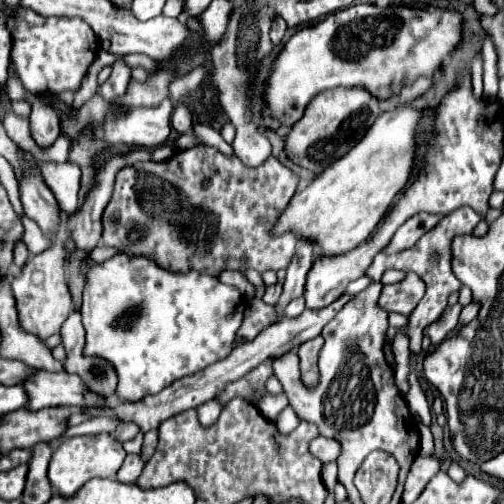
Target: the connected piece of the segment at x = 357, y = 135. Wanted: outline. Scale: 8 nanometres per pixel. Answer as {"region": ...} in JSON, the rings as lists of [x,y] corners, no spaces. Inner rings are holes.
{"region":[[[355,87],[323,91],[309,101],[303,117],[291,127],[285,137],[285,153],[295,165],[319,173],[333,161],[341,159],[365,135],[379,113],[379,101],[367,89]]]}

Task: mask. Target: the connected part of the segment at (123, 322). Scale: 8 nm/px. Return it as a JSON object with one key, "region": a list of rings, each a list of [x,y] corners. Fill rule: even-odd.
{"region":[[[125,253],[115,255],[109,261],[103,261],[99,265],[93,265],[87,273],[87,285],[85,285],[85,293],[83,293],[83,327],[87,331],[87,345],[85,345],[85,353],[89,355],[99,355],[105,357],[107,361],[111,361],[117,369],[119,375],[119,385],[117,385],[117,395],[121,401],[139,401],[145,395],[151,393],[159,393],[165,385],[171,385],[173,381],[187,377],[189,373],[197,373],[201,369],[205,369],[207,365],[225,359],[231,353],[231,345],[235,339],[235,331],[241,327],[241,317],[245,311],[245,299],[241,297],[241,293],[237,289],[233,289],[231,285],[223,285],[221,281],[217,281],[215,277],[205,277],[201,273],[169,273],[167,269],[159,269],[159,265],[153,265],[153,261],[145,259],[145,257],[129,257]]]}

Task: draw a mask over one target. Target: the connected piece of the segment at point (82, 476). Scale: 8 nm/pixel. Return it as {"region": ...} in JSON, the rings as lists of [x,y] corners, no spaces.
{"region":[[[99,433],[99,435],[77,435],[65,439],[53,453],[53,459],[49,463],[49,481],[53,489],[65,497],[73,495],[85,481],[93,477],[105,477],[115,479],[117,469],[121,467],[125,459],[125,449],[111,433]]]}

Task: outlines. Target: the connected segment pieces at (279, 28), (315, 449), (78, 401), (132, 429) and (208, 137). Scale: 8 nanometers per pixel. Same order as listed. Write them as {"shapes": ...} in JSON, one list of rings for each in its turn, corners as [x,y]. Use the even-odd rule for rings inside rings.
{"shapes":[[[[275,17],[273,19],[273,25],[271,25],[271,41],[277,45],[277,43],[281,43],[281,37],[283,37],[283,33],[285,33],[285,29],[287,29],[287,23],[281,19],[281,17]]],[[[317,435],[311,443],[309,443],[309,451],[321,459],[321,461],[333,461],[339,457],[339,449],[341,445],[335,441],[335,439],[329,439],[329,437],[323,437],[323,435]]],[[[37,371],[29,379],[21,383],[29,397],[29,409],[43,409],[43,407],[101,407],[107,405],[103,397],[97,397],[83,389],[77,377],[61,371]]],[[[119,423],[117,429],[115,429],[115,437],[117,437],[121,443],[133,439],[137,433],[139,433],[139,427],[133,425],[133,423]]],[[[195,125],[195,127],[193,127],[193,133],[195,133],[203,143],[207,143],[207,145],[211,145],[211,147],[217,147],[223,155],[227,155],[227,157],[233,155],[233,147],[227,145],[227,143],[223,141],[223,137],[221,137],[211,125]]]]}

